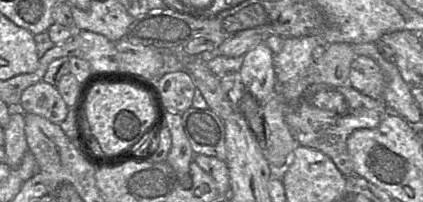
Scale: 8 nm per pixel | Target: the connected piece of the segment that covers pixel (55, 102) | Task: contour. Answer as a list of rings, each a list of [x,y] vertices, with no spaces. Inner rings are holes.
[[[44,81],[24,90],[20,106],[24,113],[37,114],[56,124],[66,119],[69,110],[57,88]]]

